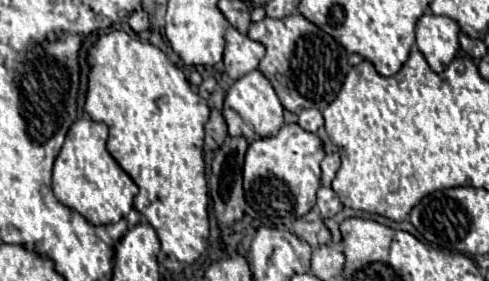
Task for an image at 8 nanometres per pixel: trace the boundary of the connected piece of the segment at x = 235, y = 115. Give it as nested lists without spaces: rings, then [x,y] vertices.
[[[255,69],[231,85],[231,89],[225,95],[223,117],[229,127],[229,135],[241,135],[241,137],[247,137],[249,141],[253,141],[257,137],[277,135],[277,131],[283,125],[283,105],[277,97],[275,89],[267,81],[267,77]]]

